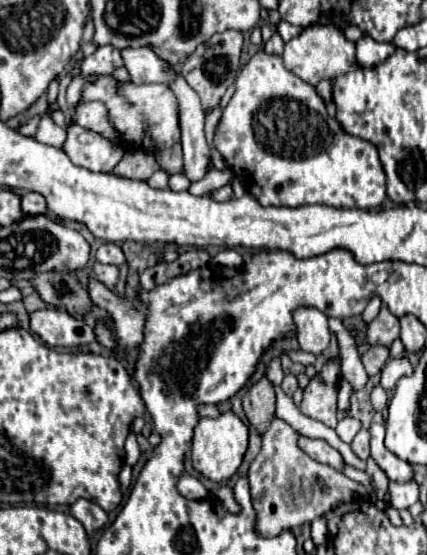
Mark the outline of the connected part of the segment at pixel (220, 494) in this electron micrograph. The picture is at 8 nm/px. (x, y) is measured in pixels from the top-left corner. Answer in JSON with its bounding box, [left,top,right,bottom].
[211,486,239,512]

